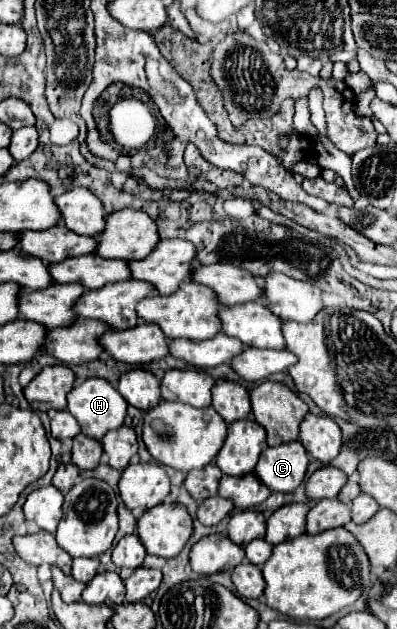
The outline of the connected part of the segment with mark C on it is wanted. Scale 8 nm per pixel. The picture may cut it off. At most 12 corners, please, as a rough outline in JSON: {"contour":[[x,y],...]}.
{"contour":[[300,441],[264,447],[256,475],[270,491],[292,493],[306,475]]}

